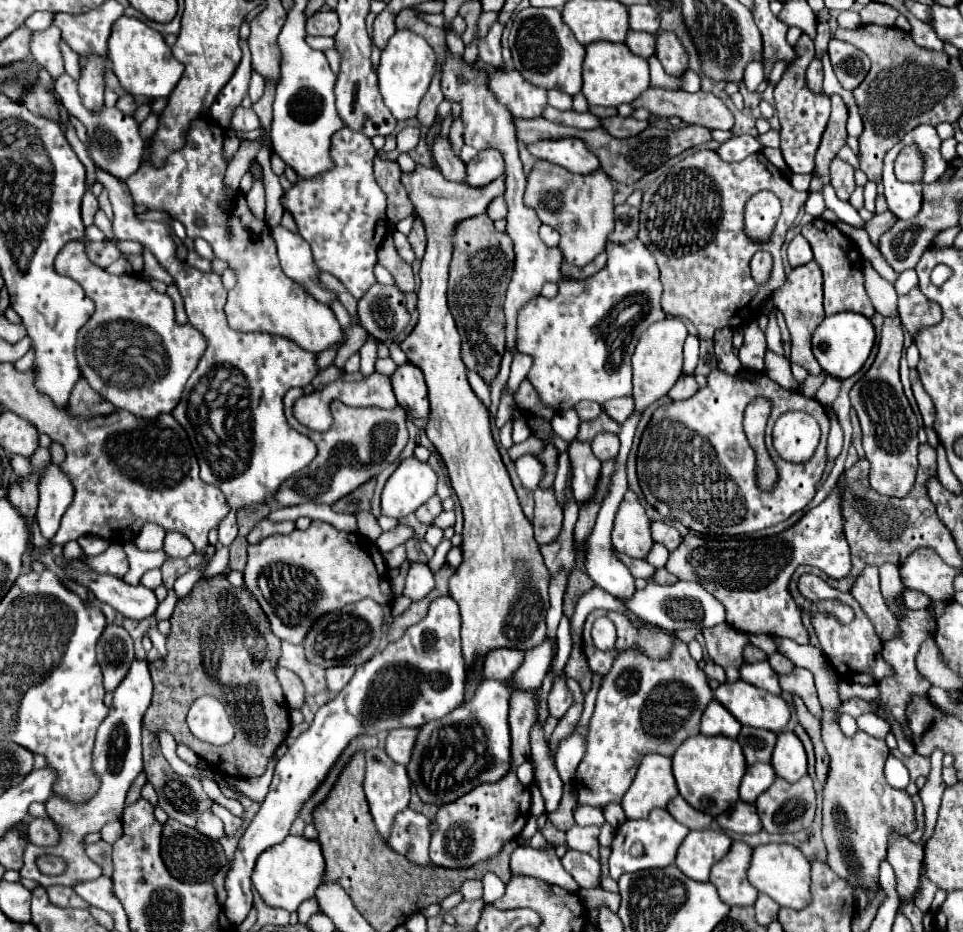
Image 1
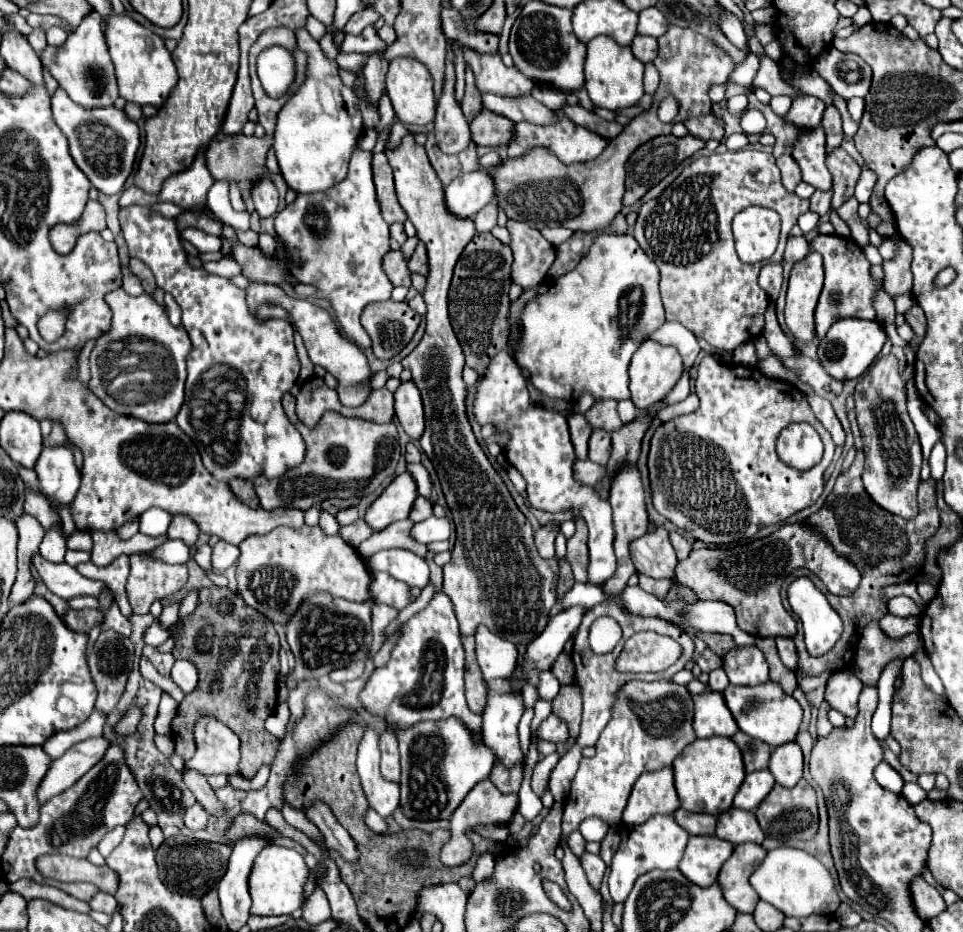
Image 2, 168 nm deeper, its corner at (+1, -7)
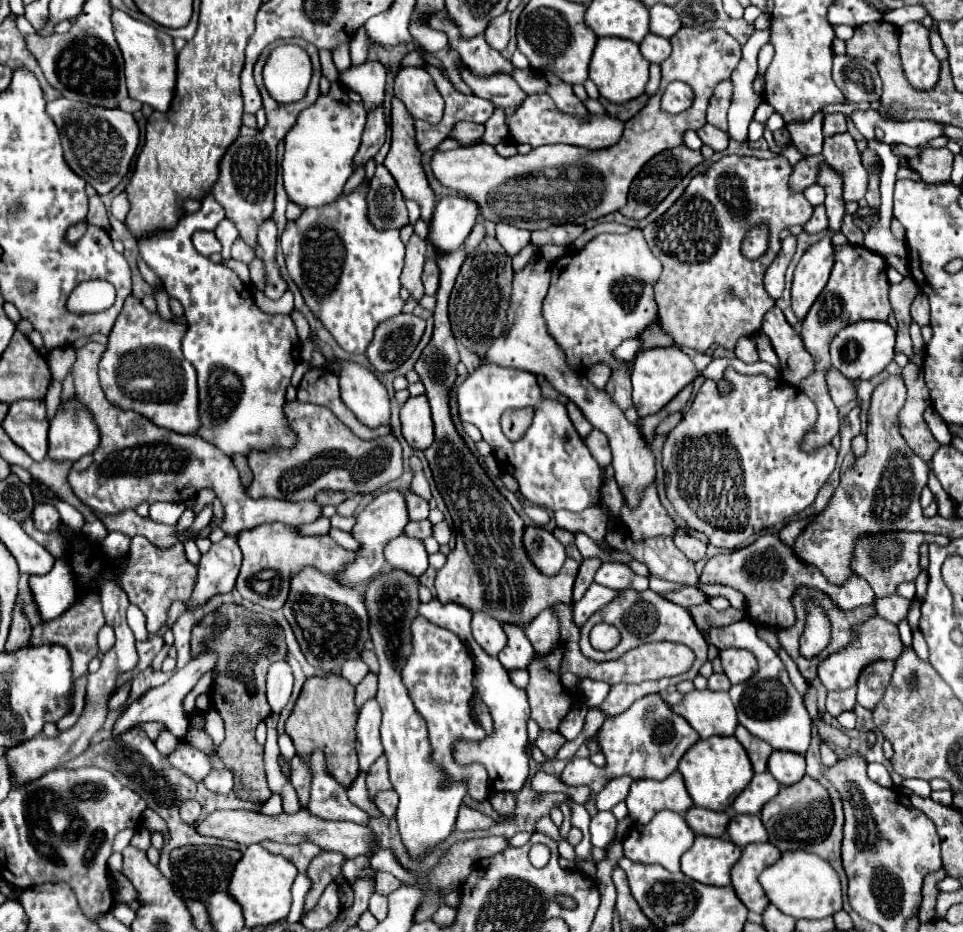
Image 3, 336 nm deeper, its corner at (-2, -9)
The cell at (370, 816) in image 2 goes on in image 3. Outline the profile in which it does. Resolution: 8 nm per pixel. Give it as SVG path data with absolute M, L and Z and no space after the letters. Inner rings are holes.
M314 750L310 754L310 772L312 784L310 800L306 806L310 814L322 820L352 820L368 824L368 814L348 800L346 788L328 772L322 750Z

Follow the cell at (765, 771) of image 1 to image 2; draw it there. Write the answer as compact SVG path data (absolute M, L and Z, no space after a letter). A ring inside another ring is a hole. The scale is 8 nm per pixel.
M769 770L747 774L739 792L735 794L733 806L741 810L755 810L763 802L763 798L771 792L773 784L775 784L775 778Z

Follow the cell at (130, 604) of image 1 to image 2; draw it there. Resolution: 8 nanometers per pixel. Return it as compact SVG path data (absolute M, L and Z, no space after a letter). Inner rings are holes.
M37 554L37 556L33 556L33 566L37 568L37 572L39 572L41 580L47 584L47 588L65 600L71 600L77 596L101 598L101 594L107 590L107 584L81 576L73 566L69 566L65 562L53 564L53 562L43 560Z

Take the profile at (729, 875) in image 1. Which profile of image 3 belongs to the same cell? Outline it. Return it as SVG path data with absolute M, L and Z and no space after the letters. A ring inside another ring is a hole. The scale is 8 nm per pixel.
M770 842L748 844L742 850L740 862L736 862L736 866L732 868L732 886L748 910L762 914L762 910L770 904L764 888L758 882L758 876L764 868L778 862L780 856L782 852L776 850L776 846L772 846Z

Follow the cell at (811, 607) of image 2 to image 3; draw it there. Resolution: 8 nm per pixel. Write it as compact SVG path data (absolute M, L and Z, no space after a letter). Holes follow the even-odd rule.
M808 602L808 624L800 638L800 652L804 656L816 656L828 646L830 626L824 610L816 602Z

